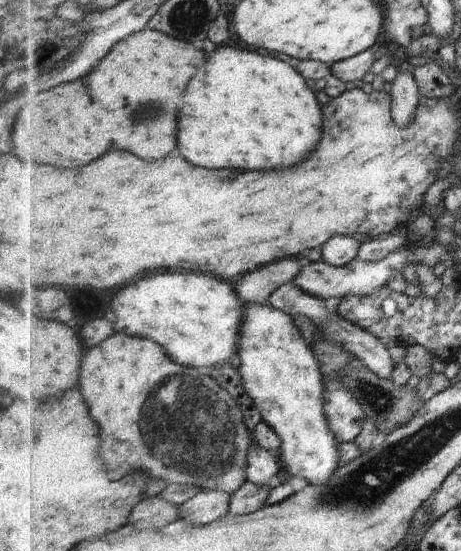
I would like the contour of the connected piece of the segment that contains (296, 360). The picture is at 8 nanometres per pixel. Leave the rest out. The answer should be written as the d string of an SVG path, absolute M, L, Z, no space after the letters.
M246 305L244 330L241 331L241 355L237 369L244 377L247 393L255 401L266 420L277 431L283 441L280 458L287 464L293 477L307 479L311 485L327 485L339 473L343 455L343 441L333 431L327 413L329 385L323 373L323 365L293 317L271 305Z

